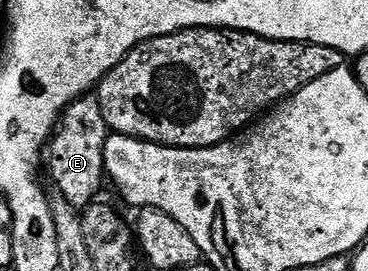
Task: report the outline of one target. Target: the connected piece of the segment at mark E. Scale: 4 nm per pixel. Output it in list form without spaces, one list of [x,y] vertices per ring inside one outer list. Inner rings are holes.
[[[90,93],[65,107],[57,129],[47,144],[47,171],[57,182],[56,194],[75,208],[84,209],[98,198],[101,182],[106,182],[105,146],[110,137],[96,94]]]

